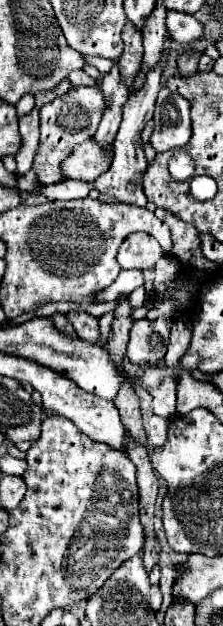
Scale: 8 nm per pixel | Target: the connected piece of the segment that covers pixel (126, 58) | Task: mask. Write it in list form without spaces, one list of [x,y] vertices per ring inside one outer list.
[[[125,26],[121,38],[125,48],[117,60],[117,66],[123,78],[123,84],[131,88],[131,82],[135,82],[135,74],[139,74],[143,64],[143,44],[141,44],[141,34],[133,26]]]

